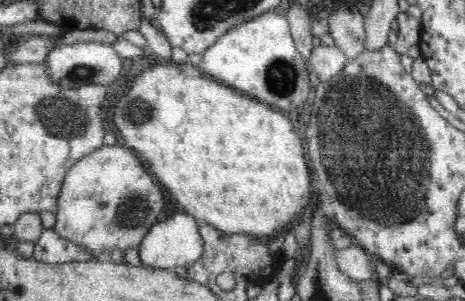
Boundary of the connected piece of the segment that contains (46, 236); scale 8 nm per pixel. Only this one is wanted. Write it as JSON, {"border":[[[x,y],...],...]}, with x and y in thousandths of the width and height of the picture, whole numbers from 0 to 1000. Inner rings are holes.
{"border":[[[97,761],[73,804],[73,834],[67,860],[77,877],[138,880],[138,877],[191,877],[211,867],[211,841],[151,801],[146,787],[125,777],[118,764]]]}

